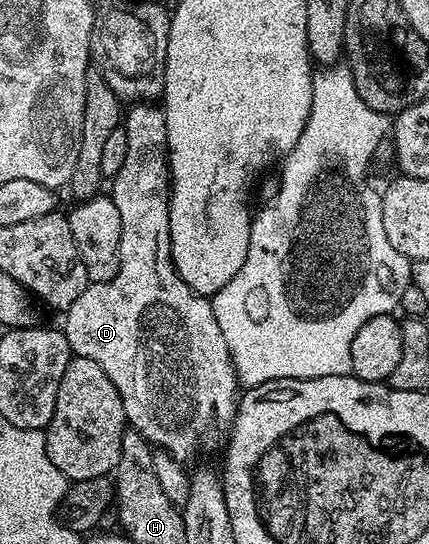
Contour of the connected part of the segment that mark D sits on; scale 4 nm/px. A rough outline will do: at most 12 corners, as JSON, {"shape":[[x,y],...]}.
{"shape":[[132,104],[114,280],[62,329],[127,425],[187,463],[236,416],[205,295],[172,263],[166,116]]}

